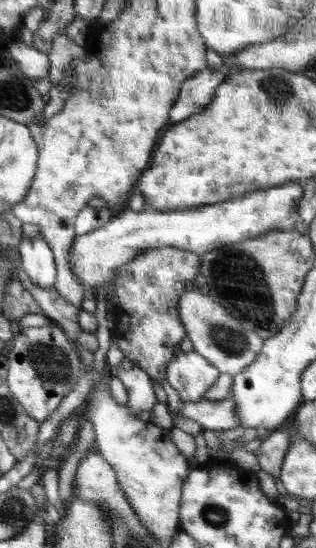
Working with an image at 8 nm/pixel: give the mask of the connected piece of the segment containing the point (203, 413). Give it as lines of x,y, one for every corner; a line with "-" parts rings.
231,395
218,401
202,399
196,403
184,402
180,405
180,413
200,423
205,430
228,431
240,426
238,417
235,417
235,401

